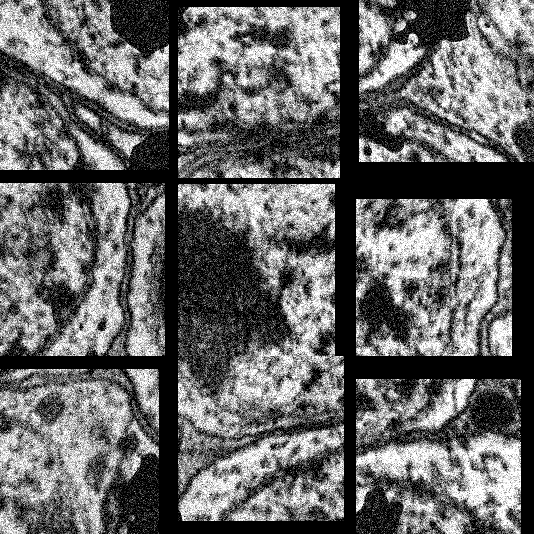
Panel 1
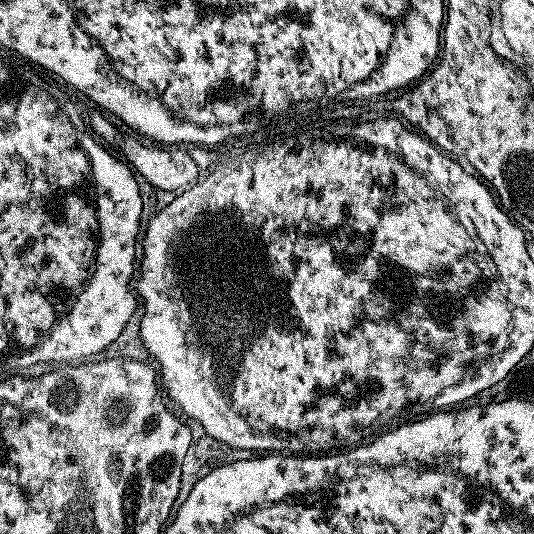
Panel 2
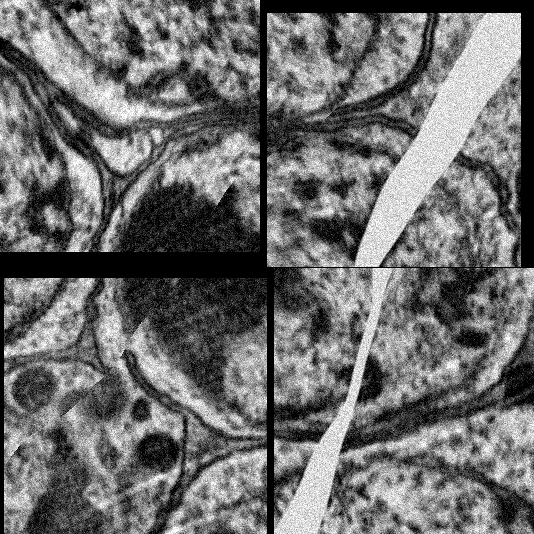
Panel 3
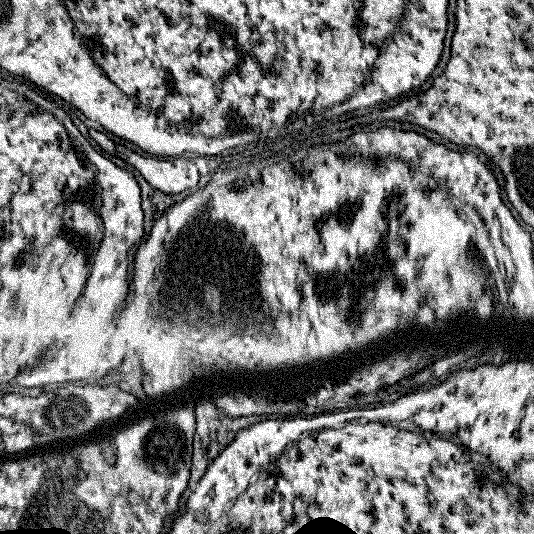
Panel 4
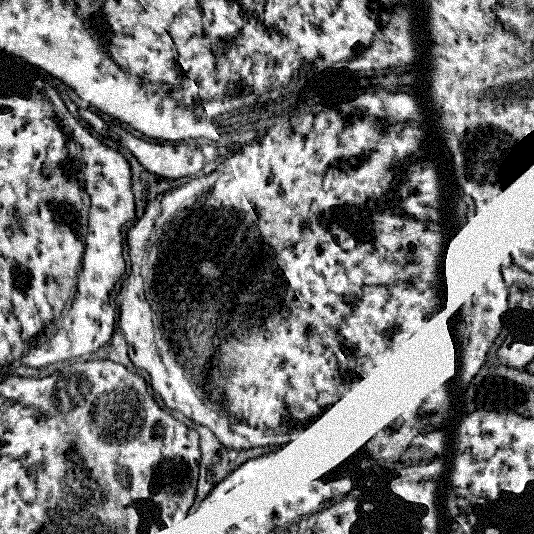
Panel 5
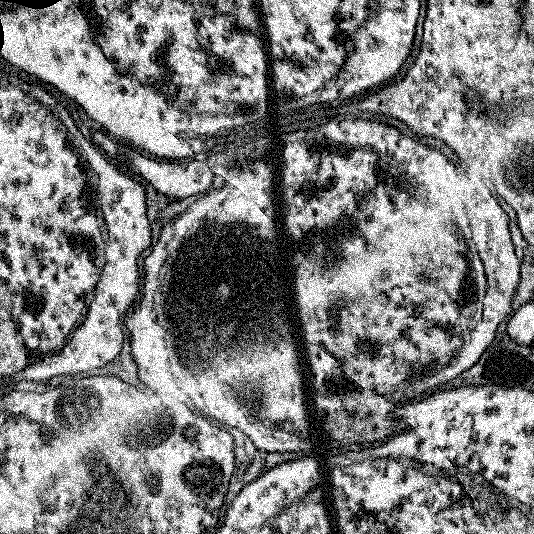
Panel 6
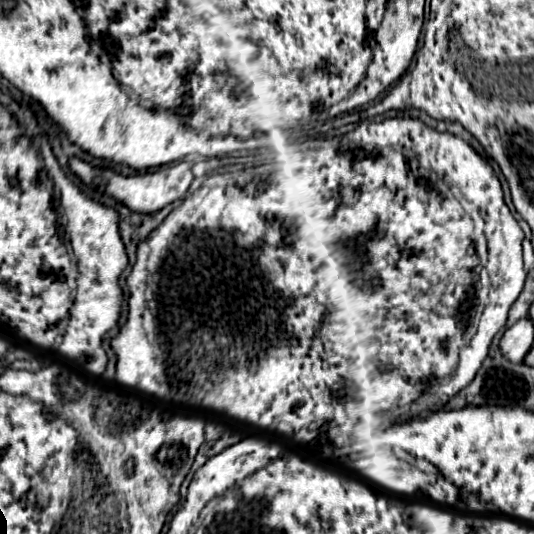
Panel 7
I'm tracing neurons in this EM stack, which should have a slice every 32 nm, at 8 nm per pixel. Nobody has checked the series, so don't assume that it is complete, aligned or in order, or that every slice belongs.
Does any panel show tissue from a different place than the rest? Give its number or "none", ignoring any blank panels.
none

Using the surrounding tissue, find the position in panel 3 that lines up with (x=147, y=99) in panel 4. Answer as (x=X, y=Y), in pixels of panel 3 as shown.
(x=109, y=58)

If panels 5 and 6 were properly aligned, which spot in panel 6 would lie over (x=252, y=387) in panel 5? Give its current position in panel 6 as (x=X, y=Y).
(x=289, y=393)

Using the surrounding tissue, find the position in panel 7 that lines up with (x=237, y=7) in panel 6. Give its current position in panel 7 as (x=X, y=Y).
(x=254, y=18)

